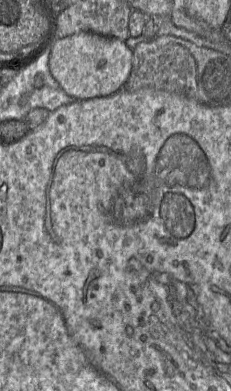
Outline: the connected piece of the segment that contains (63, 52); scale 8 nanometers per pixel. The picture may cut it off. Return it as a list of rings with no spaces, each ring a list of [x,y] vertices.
[[[92,32],[57,39],[49,57],[49,70],[61,88],[76,99],[110,96],[124,86],[132,69],[133,49],[125,41]]]

